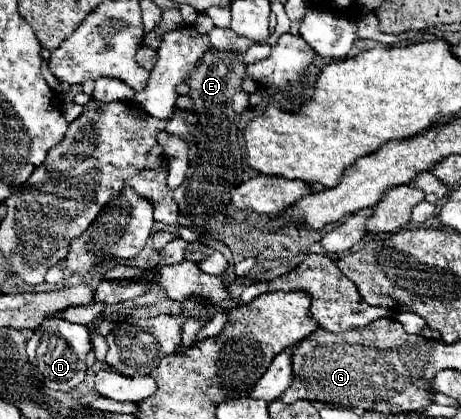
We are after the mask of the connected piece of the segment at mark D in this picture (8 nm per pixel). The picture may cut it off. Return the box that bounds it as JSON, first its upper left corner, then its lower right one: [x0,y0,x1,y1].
[27,316,91,392]

